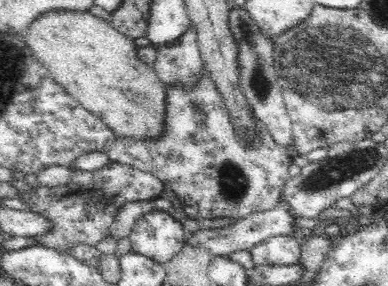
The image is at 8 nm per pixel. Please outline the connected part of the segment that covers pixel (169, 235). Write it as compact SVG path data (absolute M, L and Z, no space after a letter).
M159 209L142 214L127 236L131 251L153 258L160 265L172 260L184 246L183 224L168 211Z

